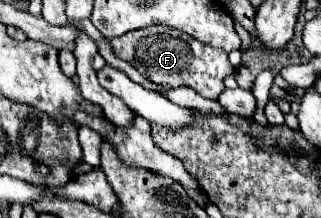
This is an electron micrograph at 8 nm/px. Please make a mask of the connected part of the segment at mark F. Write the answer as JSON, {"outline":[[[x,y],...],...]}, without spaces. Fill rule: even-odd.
{"outline":[[[149,25],[137,31],[129,31],[117,39],[111,39],[111,45],[121,59],[131,63],[149,81],[163,85],[165,89],[187,85],[209,99],[217,99],[217,93],[225,89],[223,79],[235,71],[223,49],[209,47],[189,37],[187,33],[167,25]]]}

